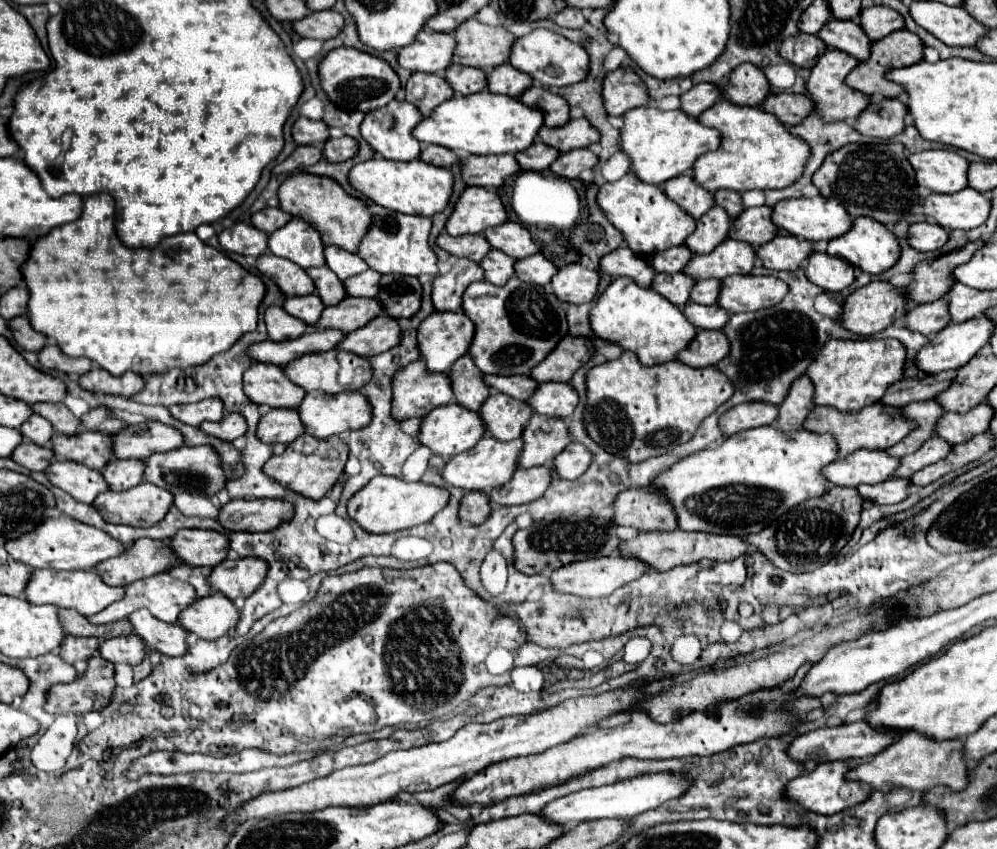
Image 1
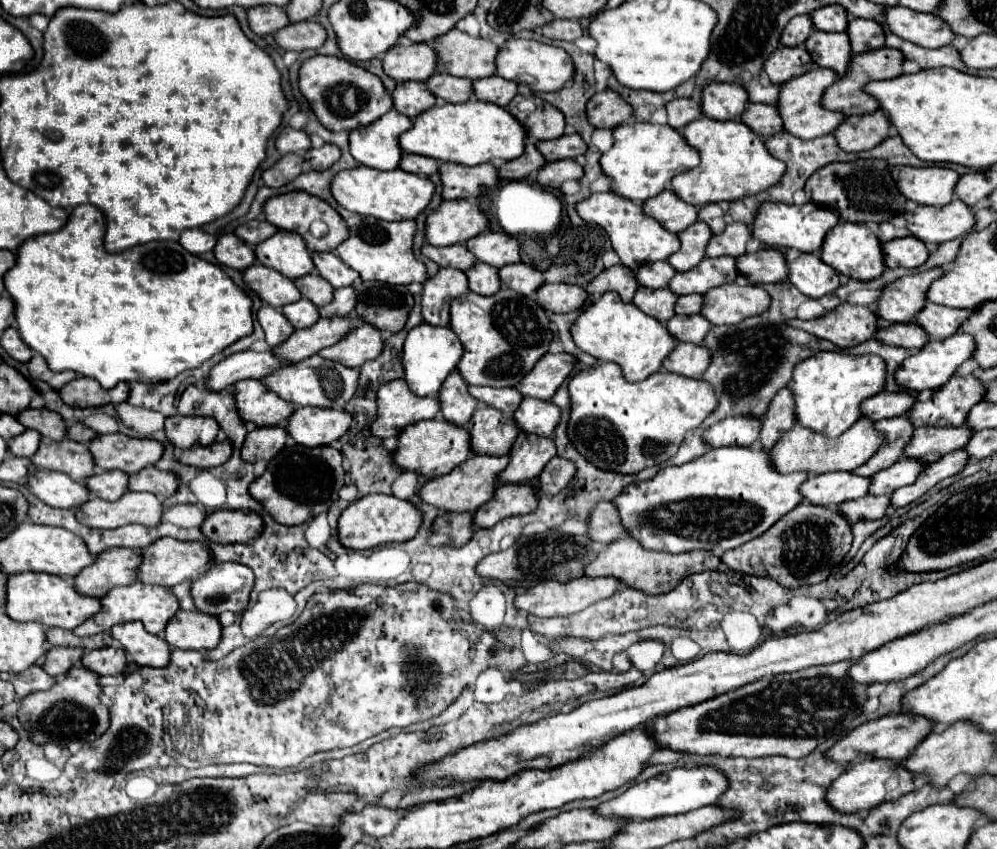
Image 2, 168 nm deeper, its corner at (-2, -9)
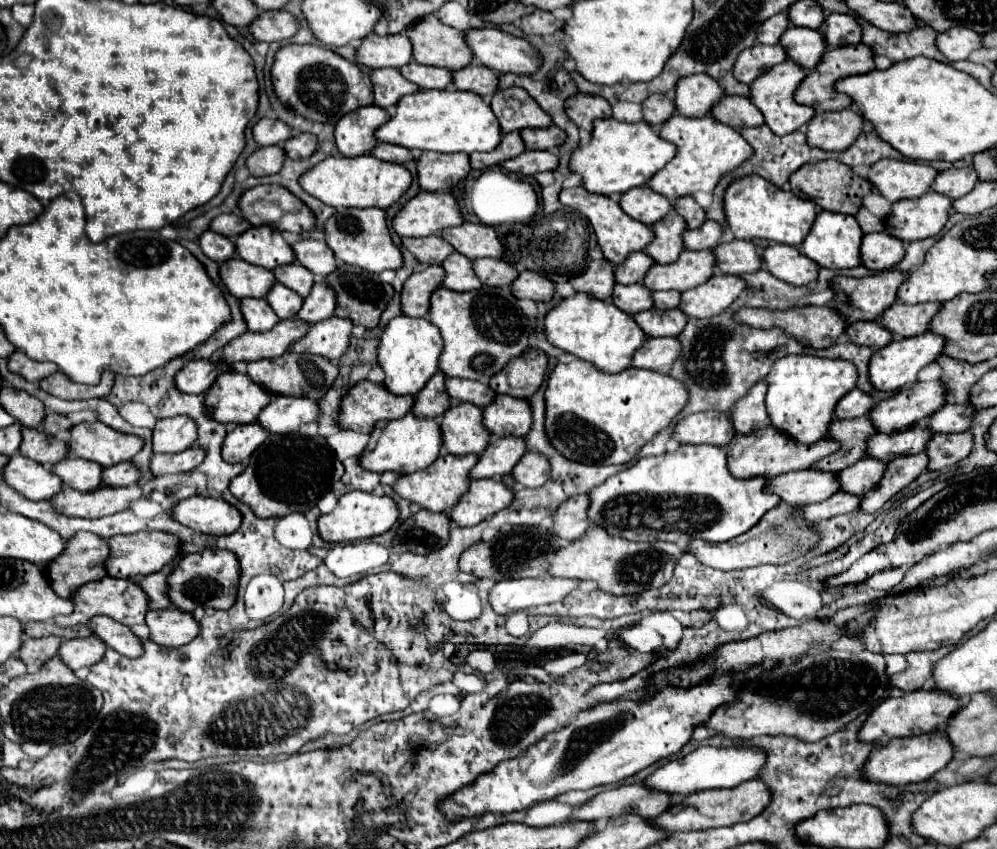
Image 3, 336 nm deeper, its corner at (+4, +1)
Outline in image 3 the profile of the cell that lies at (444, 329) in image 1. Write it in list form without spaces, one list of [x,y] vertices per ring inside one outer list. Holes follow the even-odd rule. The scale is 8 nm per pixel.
[[[399,316],[393,318],[379,344],[379,366],[385,370],[383,384],[393,394],[417,394],[427,380],[439,370],[439,356],[443,352],[443,336],[435,324],[431,324],[427,318],[411,318],[411,316]]]

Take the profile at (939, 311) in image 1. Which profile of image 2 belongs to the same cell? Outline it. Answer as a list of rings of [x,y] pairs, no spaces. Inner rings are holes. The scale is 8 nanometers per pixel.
[[[885,320],[877,322],[877,334],[875,338],[879,342],[889,342],[889,346],[901,346],[907,350],[919,350],[921,346],[925,346],[925,342],[929,340],[927,334],[913,324],[891,324]]]

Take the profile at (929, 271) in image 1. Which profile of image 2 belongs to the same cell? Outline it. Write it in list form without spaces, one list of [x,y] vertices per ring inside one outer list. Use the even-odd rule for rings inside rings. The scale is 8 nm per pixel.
[[[927,270],[919,274],[903,276],[887,284],[877,300],[877,318],[887,322],[909,322],[927,302],[925,294],[933,280],[941,278],[941,270]]]

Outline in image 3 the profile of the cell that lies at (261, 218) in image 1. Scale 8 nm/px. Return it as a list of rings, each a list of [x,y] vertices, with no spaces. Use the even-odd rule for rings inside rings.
[[[221,214],[211,222],[211,230],[219,232],[227,238],[237,238],[239,234],[243,234],[249,228],[251,228],[251,224],[237,214]]]

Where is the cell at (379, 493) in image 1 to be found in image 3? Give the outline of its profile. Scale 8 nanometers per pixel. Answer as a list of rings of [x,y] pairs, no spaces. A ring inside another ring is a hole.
[[[355,490],[349,494],[343,494],[337,500],[337,506],[333,512],[323,514],[317,522],[319,534],[327,542],[351,542],[351,540],[365,540],[371,536],[379,536],[387,530],[391,530],[399,520],[399,506],[391,496],[377,496],[371,492]]]

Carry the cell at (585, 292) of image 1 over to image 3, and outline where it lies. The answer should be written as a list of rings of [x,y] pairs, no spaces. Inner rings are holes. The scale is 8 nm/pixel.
[[[525,270],[513,282],[513,292],[517,298],[529,298],[535,302],[551,302],[555,294],[555,282],[539,272]]]

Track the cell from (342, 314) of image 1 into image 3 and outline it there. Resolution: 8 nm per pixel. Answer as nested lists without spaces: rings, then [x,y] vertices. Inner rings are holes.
[[[291,318],[281,320],[273,330],[269,332],[245,332],[243,336],[235,338],[223,348],[221,358],[229,364],[235,362],[251,362],[251,360],[263,360],[263,358],[277,358],[289,350],[289,346],[303,338],[307,334],[311,324]]]

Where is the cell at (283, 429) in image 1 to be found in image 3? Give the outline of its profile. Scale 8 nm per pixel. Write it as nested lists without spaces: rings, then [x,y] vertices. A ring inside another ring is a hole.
[[[259,422],[235,426],[223,442],[223,458],[227,462],[243,462],[265,442],[265,438],[267,432],[259,426]]]

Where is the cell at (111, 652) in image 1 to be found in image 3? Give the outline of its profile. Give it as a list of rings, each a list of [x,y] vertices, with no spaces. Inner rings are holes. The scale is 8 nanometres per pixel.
[[[95,636],[91,638],[75,638],[75,640],[63,640],[59,648],[59,656],[63,662],[69,664],[71,670],[79,670],[83,666],[91,668],[99,660],[103,660],[107,652],[107,644],[103,640],[97,640]]]

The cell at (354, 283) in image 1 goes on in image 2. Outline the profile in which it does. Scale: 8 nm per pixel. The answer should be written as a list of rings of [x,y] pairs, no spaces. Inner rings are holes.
[[[341,288],[333,292],[333,302],[329,306],[319,308],[321,318],[331,318],[331,316],[347,316],[355,308],[355,288]]]

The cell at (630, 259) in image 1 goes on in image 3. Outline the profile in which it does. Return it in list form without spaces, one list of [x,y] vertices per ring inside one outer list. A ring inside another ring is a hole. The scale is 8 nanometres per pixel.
[[[605,258],[593,260],[583,274],[571,278],[569,282],[577,292],[587,292],[587,294],[593,294],[595,298],[607,300],[607,302],[611,300],[613,288],[617,284],[613,264]]]

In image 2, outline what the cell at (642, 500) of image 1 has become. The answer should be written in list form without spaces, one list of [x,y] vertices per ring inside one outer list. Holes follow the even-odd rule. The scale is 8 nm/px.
[[[599,502],[589,514],[589,530],[587,530],[589,540],[609,544],[609,542],[617,540],[621,534],[625,534],[625,528],[621,526],[615,504]]]

